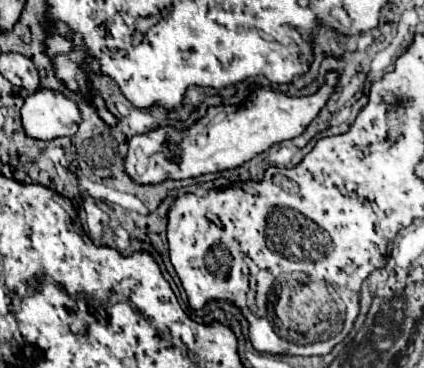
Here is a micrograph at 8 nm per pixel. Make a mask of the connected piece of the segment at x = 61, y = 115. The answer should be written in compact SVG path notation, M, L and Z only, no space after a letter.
M48 87L28 95L20 115L26 133L44 141L60 135L70 137L82 123L82 113L76 101L68 99L62 91Z

